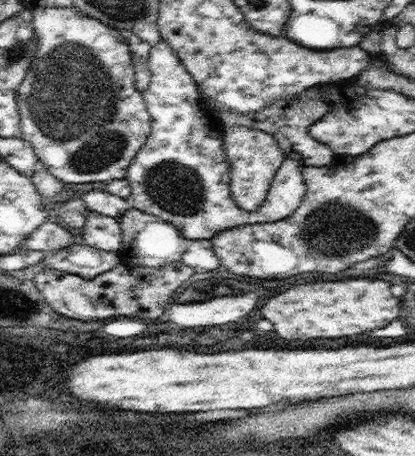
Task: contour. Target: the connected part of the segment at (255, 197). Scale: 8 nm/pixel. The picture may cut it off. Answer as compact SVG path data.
M246 126L223 127L222 147L229 163L230 193L239 208L255 212L264 202L275 173L286 159L277 139L268 132Z

